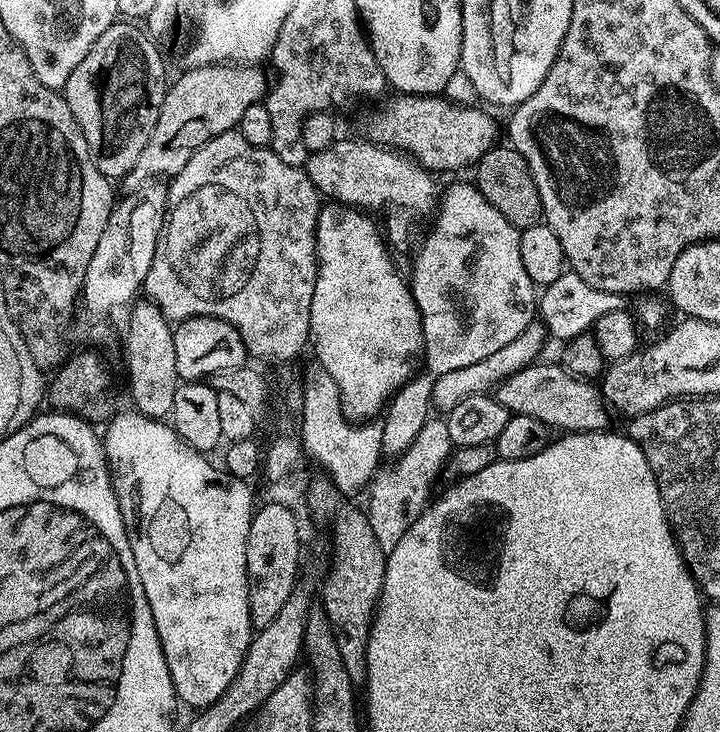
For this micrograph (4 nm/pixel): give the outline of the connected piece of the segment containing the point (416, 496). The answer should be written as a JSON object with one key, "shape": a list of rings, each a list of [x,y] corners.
{"shape":[[[430,418],[418,432],[418,437],[401,455],[392,468],[381,469],[369,483],[366,515],[374,538],[384,553],[390,553],[404,537],[406,530],[428,506],[432,486],[441,477],[454,445],[450,442],[450,430],[445,419]]]}

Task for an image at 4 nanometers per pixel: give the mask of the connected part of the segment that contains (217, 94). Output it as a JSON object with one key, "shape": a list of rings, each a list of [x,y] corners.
{"shape":[[[207,64],[184,71],[188,72],[169,83],[150,139],[138,162],[122,177],[128,192],[137,192],[142,185],[164,178],[160,176],[176,176],[203,144],[218,134],[233,131],[247,108],[261,103],[270,87],[270,76],[256,64]]]}

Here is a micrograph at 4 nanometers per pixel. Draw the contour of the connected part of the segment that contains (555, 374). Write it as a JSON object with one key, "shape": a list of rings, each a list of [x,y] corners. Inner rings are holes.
{"shape":[[[530,363],[496,385],[496,401],[506,406],[509,414],[538,418],[538,422],[547,424],[549,429],[561,428],[559,431],[564,434],[602,432],[609,427],[610,409],[595,383],[572,376],[559,363],[540,363]]]}

